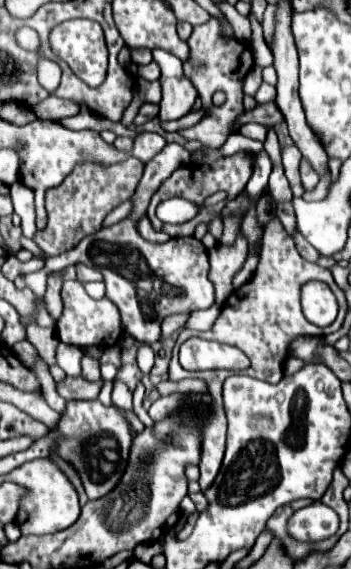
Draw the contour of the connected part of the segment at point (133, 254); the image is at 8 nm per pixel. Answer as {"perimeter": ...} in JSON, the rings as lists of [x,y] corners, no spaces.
{"perimeter":[[[167,144],[161,154],[145,164],[143,178],[133,196],[135,208],[125,220],[85,236],[73,250],[53,256],[45,264],[45,272],[59,272],[67,266],[75,266],[75,262],[83,262],[85,266],[99,270],[107,288],[105,296],[121,312],[123,330],[143,344],[153,344],[161,338],[161,322],[167,316],[191,314],[193,310],[209,308],[215,302],[215,286],[209,280],[209,258],[201,240],[187,236],[155,244],[141,238],[135,228],[137,218],[141,218],[141,208],[147,208],[153,192],[173,174],[173,170],[185,164],[191,164],[191,152],[181,144]]]}

